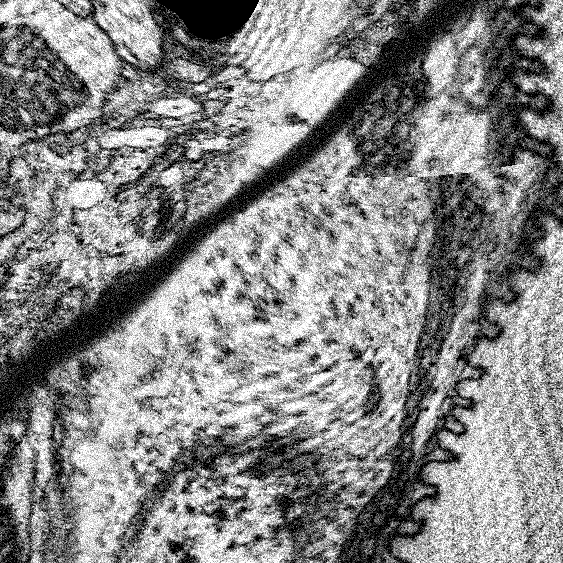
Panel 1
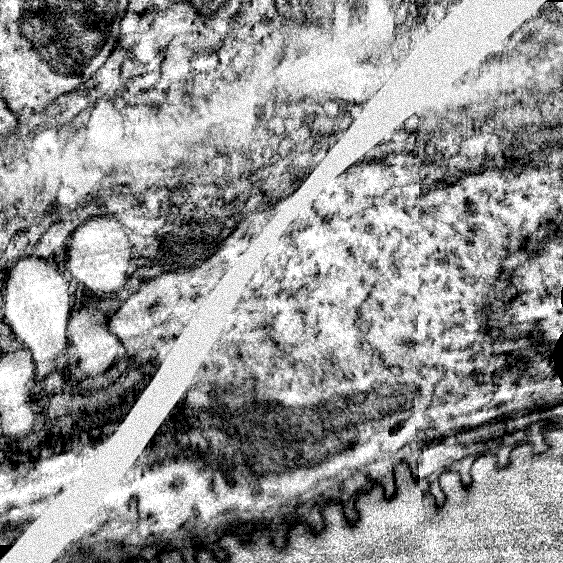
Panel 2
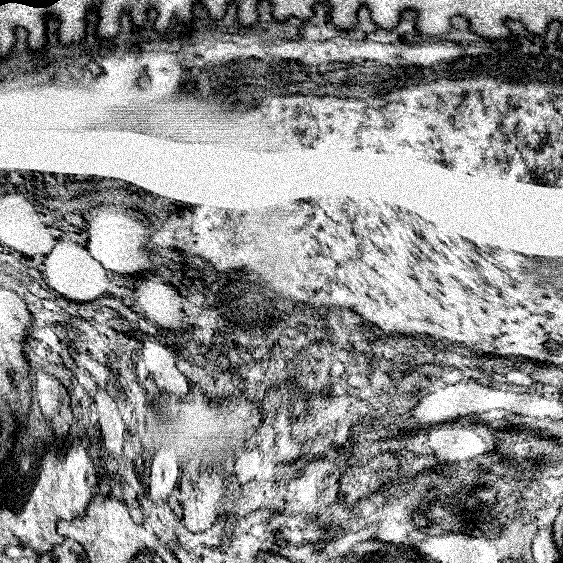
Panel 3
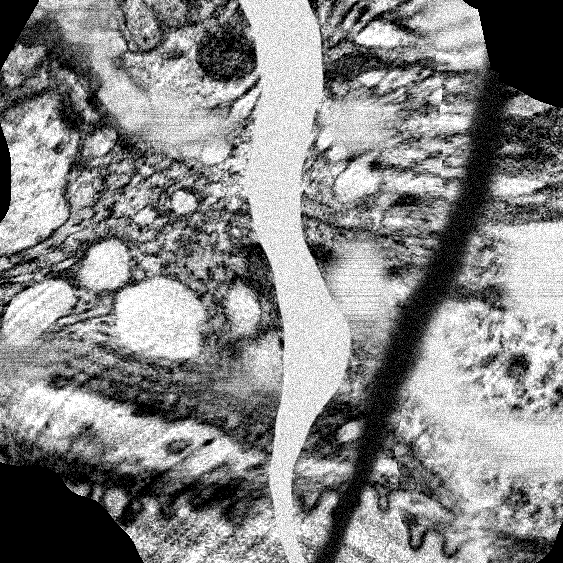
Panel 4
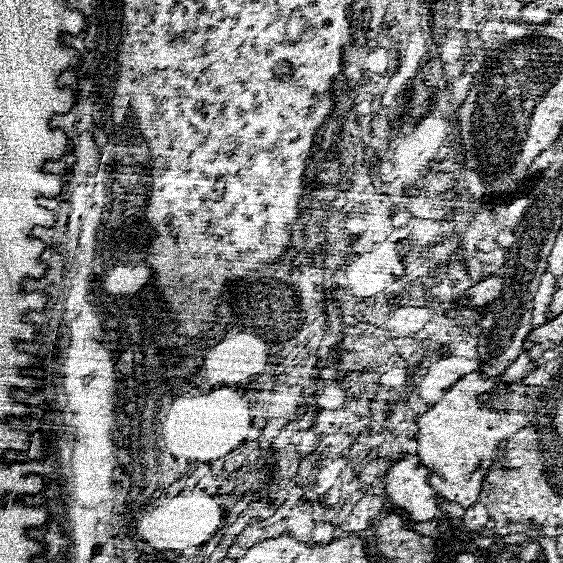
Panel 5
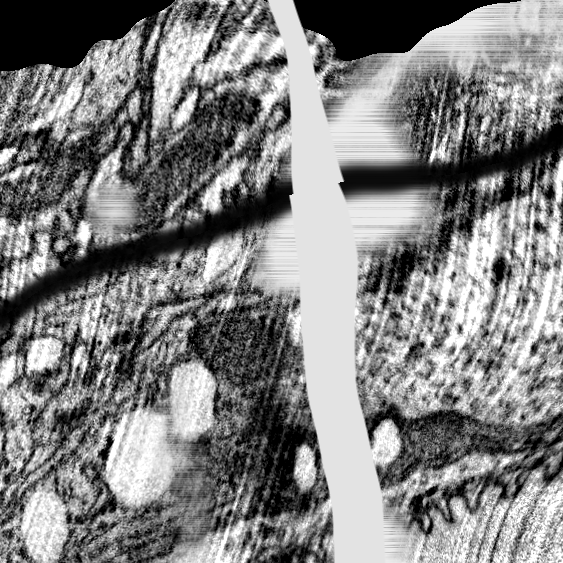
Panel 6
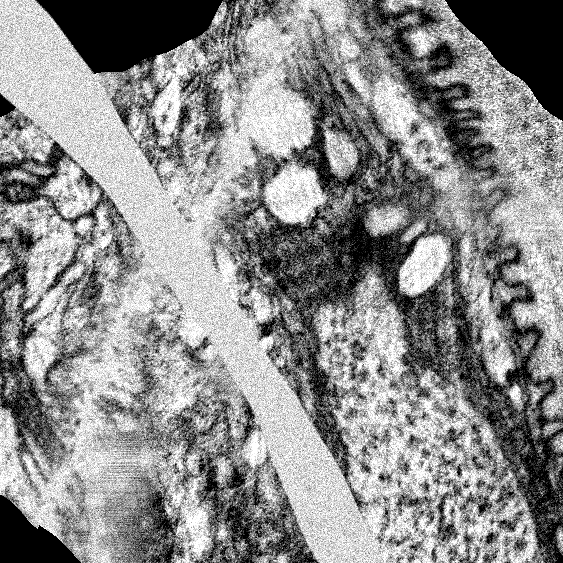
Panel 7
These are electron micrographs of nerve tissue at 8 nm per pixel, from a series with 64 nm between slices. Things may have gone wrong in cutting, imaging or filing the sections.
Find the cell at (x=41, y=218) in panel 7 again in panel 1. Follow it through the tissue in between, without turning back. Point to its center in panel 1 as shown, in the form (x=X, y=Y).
(x=2, y=67)

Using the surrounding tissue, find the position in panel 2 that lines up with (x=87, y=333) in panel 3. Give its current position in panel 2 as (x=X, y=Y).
(x=12, y=220)

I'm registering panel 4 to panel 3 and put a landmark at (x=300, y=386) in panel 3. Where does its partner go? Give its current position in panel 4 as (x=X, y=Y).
(x=365, y=192)

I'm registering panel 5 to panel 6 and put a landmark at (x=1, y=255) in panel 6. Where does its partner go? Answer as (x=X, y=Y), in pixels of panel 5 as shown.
(x=496, y=470)

